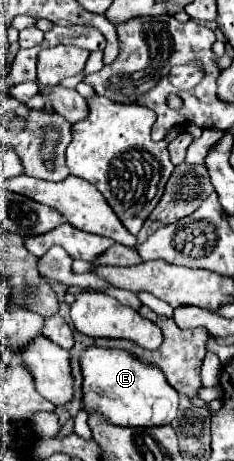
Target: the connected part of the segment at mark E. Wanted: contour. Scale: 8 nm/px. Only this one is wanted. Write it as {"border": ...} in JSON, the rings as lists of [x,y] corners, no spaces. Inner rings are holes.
{"border":[[[90,345],[80,355],[80,369],[82,409],[88,415],[98,411],[108,423],[122,427],[166,425],[176,417],[180,393],[166,381],[164,373],[156,365],[140,361],[130,351]]]}

